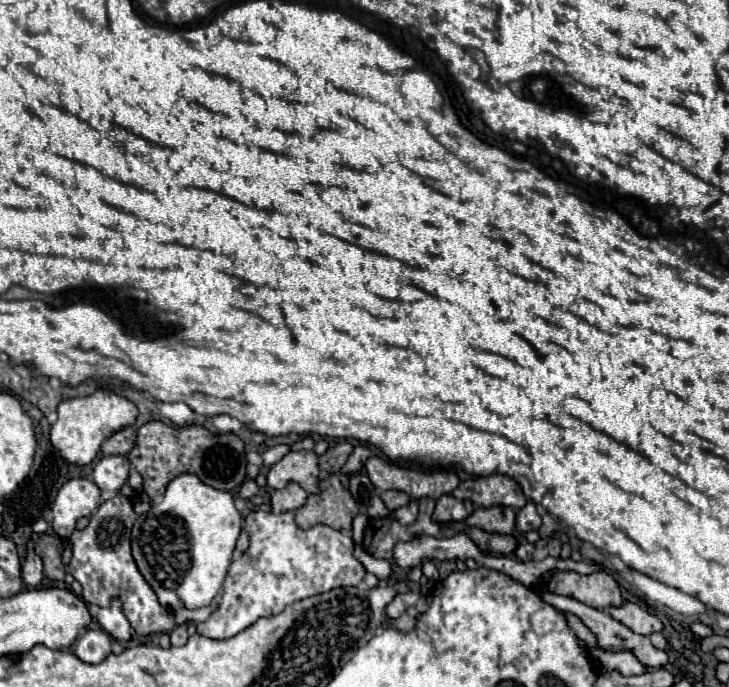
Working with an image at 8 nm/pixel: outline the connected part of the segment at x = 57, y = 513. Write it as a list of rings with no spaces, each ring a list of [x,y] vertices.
[[[70,479],[62,485],[56,495],[52,507],[52,527],[54,531],[66,539],[72,535],[76,521],[82,517],[90,517],[94,509],[102,503],[100,489],[90,479]]]

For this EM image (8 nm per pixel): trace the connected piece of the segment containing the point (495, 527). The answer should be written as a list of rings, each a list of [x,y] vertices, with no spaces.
[[[490,507],[490,509],[476,509],[466,517],[466,525],[480,527],[486,533],[500,533],[510,535],[516,527],[516,511],[510,507]]]

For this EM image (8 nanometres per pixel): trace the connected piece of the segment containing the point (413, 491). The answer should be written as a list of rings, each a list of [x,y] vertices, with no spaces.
[[[370,457],[366,461],[366,471],[376,489],[404,491],[410,499],[422,499],[422,497],[438,499],[440,495],[452,493],[460,483],[454,473],[448,475],[448,473],[412,471],[380,457]]]

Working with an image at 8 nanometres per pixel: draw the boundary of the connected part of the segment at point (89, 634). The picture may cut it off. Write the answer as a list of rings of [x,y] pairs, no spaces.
[[[86,629],[78,641],[76,641],[76,647],[74,647],[74,653],[76,657],[80,657],[84,663],[100,663],[102,659],[106,659],[112,651],[110,651],[110,635],[102,629],[98,631],[92,631],[92,629]]]

